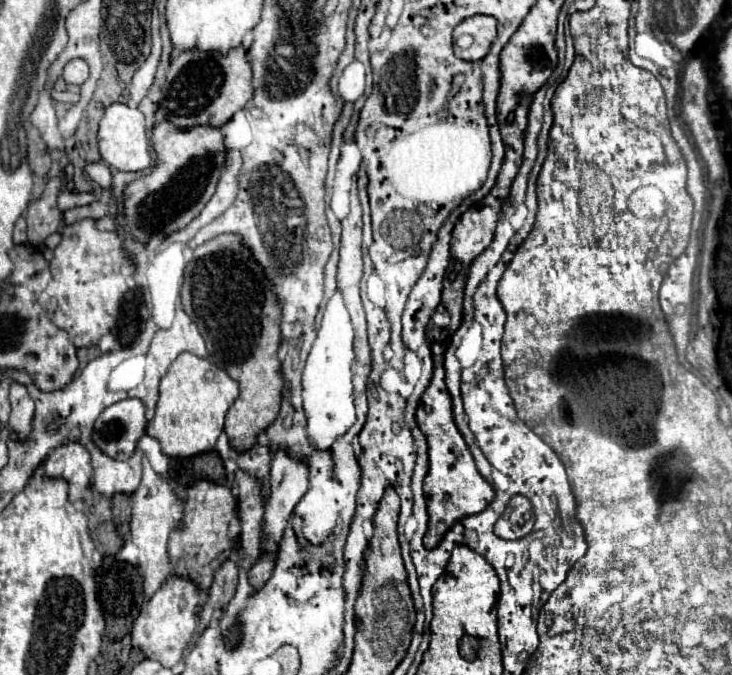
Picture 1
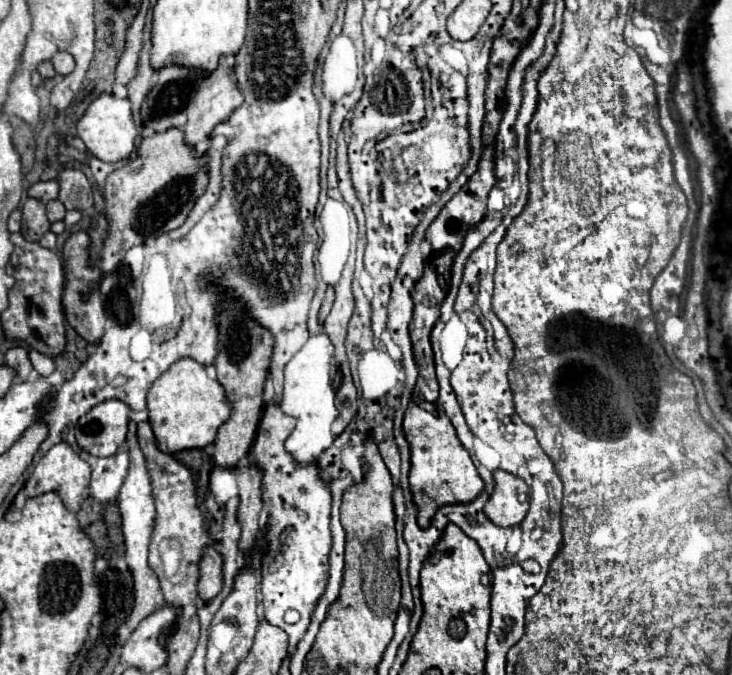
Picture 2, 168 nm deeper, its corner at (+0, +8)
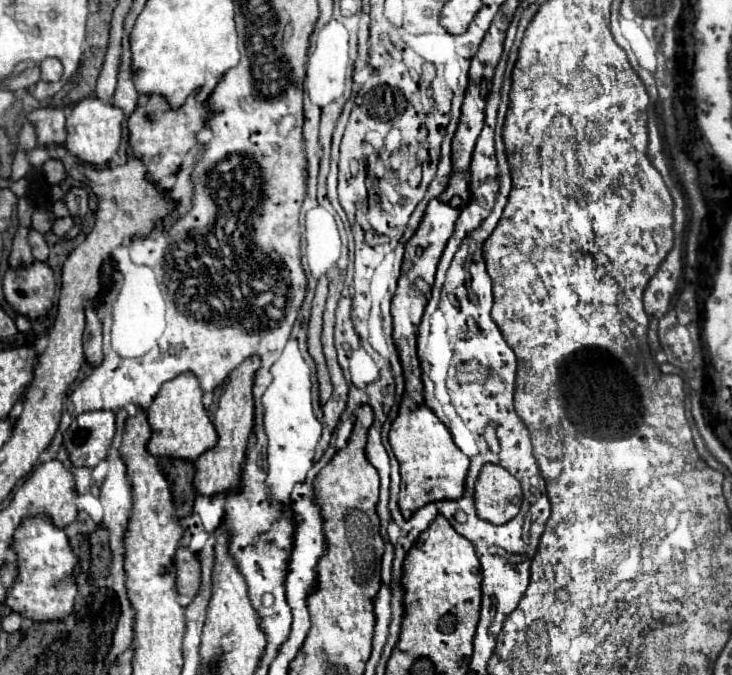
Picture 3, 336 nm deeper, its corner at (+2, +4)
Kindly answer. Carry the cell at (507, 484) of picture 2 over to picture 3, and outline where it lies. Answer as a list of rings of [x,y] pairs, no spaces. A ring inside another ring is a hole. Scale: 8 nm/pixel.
[[[483,464],[475,484],[477,516],[491,524],[505,524],[517,516],[523,500],[521,484],[505,468],[497,464]]]

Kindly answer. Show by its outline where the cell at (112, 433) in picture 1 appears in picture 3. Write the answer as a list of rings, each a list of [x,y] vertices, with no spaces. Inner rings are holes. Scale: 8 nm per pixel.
[[[113,412],[79,414],[63,434],[63,446],[73,466],[97,466],[105,460],[113,440]]]

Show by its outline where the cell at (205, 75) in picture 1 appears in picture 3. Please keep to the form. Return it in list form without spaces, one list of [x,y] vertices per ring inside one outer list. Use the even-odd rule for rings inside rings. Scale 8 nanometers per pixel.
[[[149,96],[147,102],[139,104],[137,110],[129,116],[129,148],[131,156],[139,158],[147,168],[149,182],[161,182],[165,176],[177,172],[185,154],[197,144],[197,132],[205,128],[205,120],[209,118],[209,110],[205,102],[195,102],[195,98],[187,98],[181,108],[173,110],[161,96]]]

